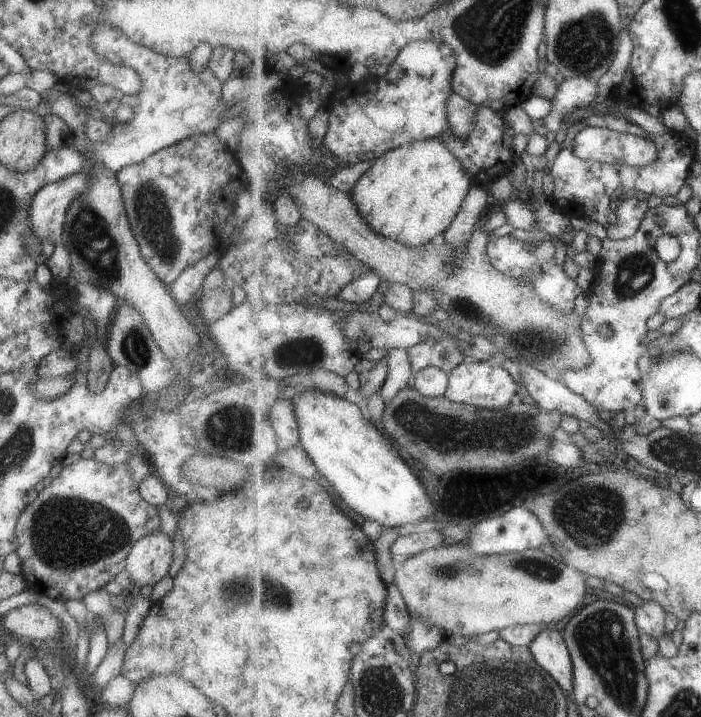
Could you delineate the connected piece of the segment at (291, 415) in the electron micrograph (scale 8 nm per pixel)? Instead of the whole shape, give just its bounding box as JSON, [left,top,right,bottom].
[271,396,301,453]

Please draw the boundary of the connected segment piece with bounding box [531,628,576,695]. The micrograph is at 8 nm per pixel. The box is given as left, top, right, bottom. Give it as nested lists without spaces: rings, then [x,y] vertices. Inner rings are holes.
[[[546,628],[531,646],[538,663],[548,670],[570,695],[576,689],[576,668],[565,636],[555,628]]]

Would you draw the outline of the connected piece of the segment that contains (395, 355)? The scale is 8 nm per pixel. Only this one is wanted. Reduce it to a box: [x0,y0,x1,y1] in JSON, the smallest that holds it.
[381,348,411,406]

